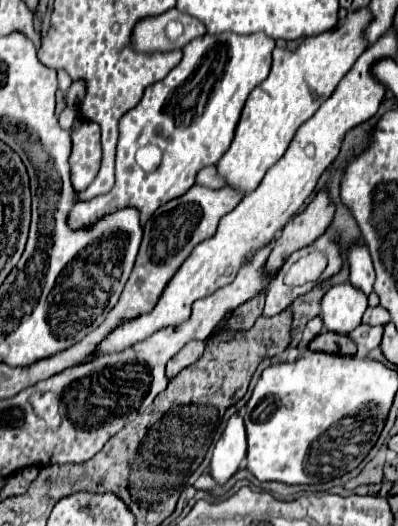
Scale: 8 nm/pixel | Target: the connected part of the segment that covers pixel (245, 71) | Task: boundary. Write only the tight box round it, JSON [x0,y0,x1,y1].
[68,32,276,228]

